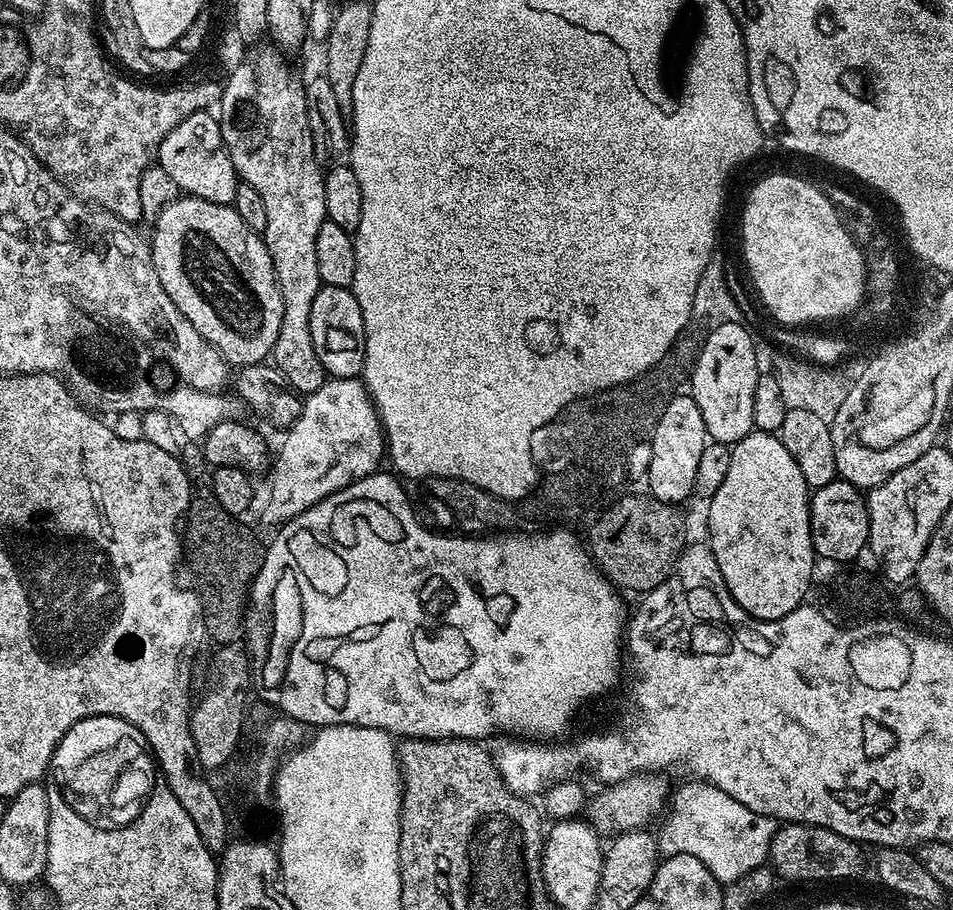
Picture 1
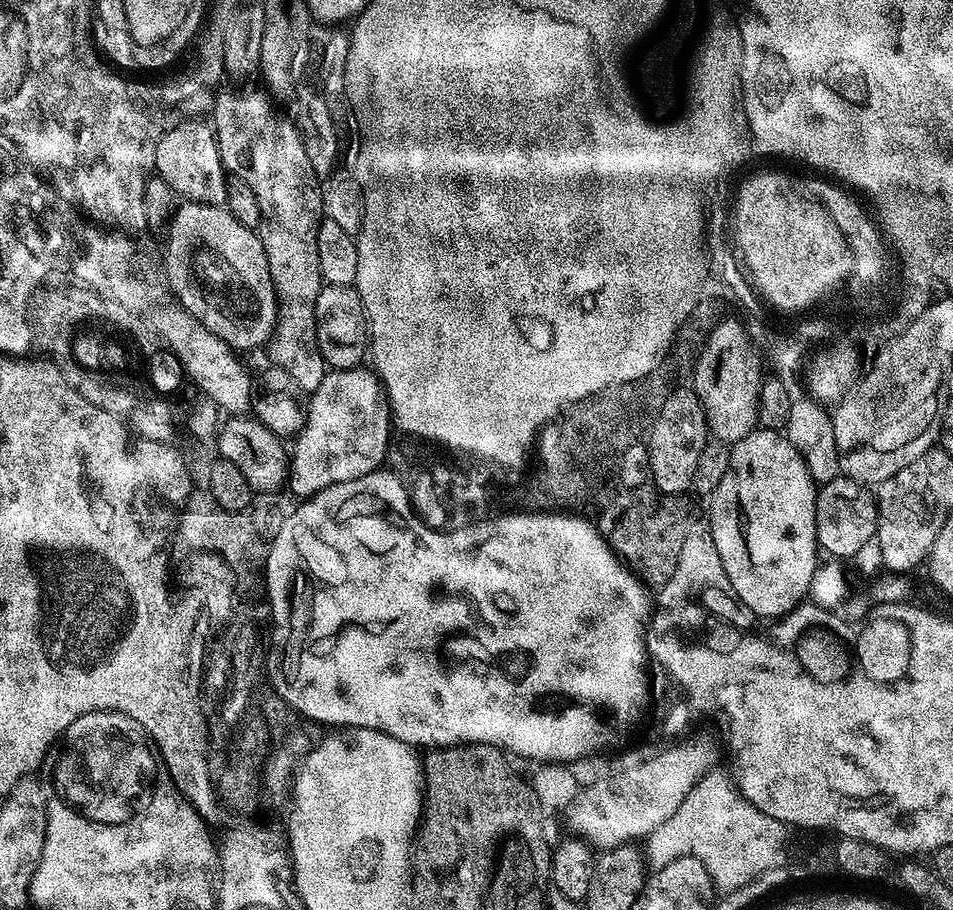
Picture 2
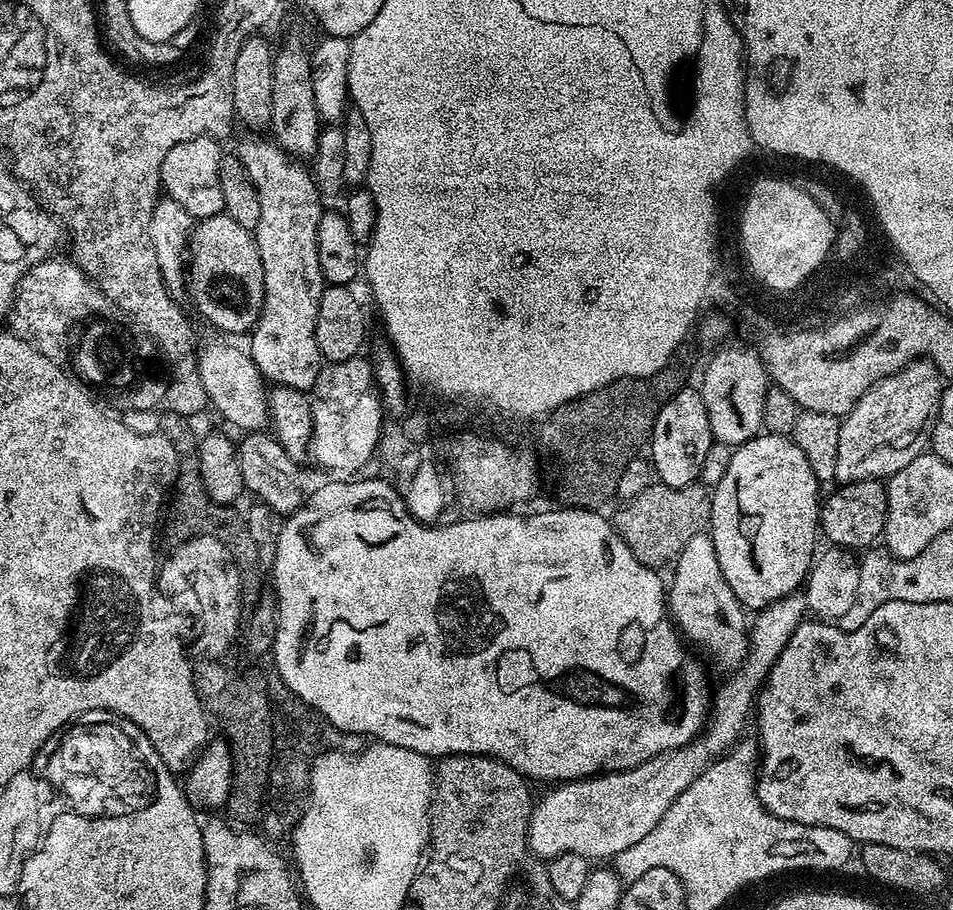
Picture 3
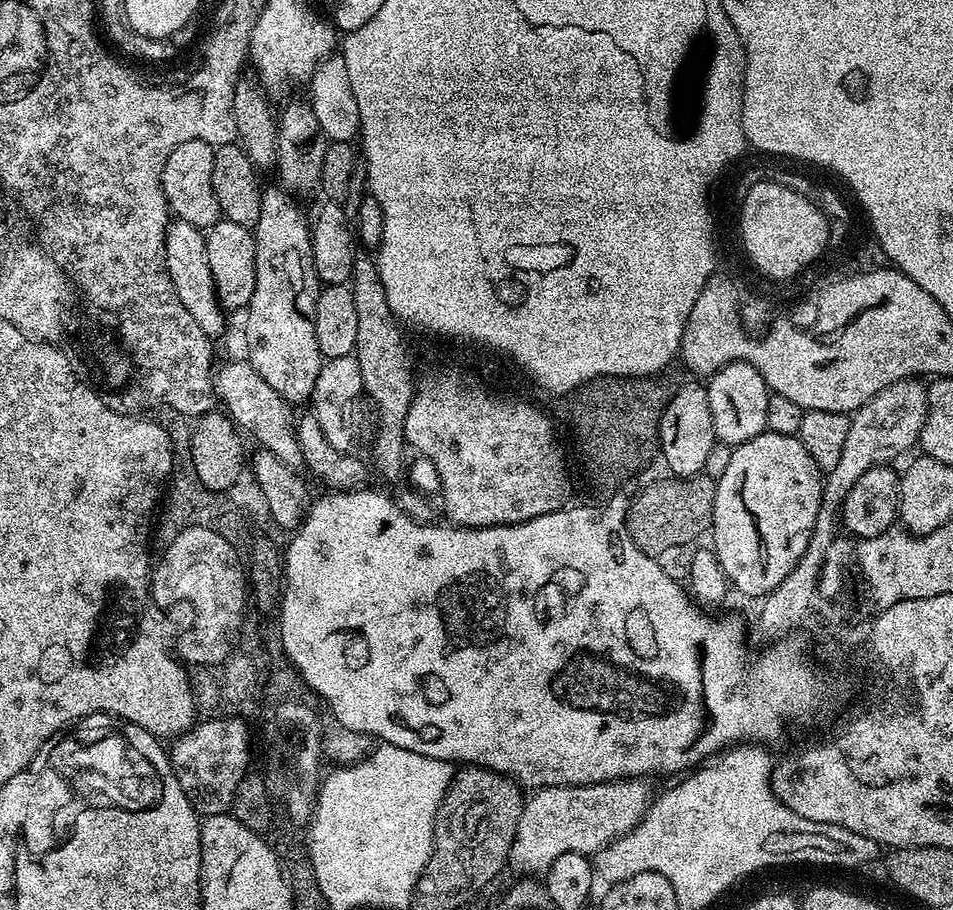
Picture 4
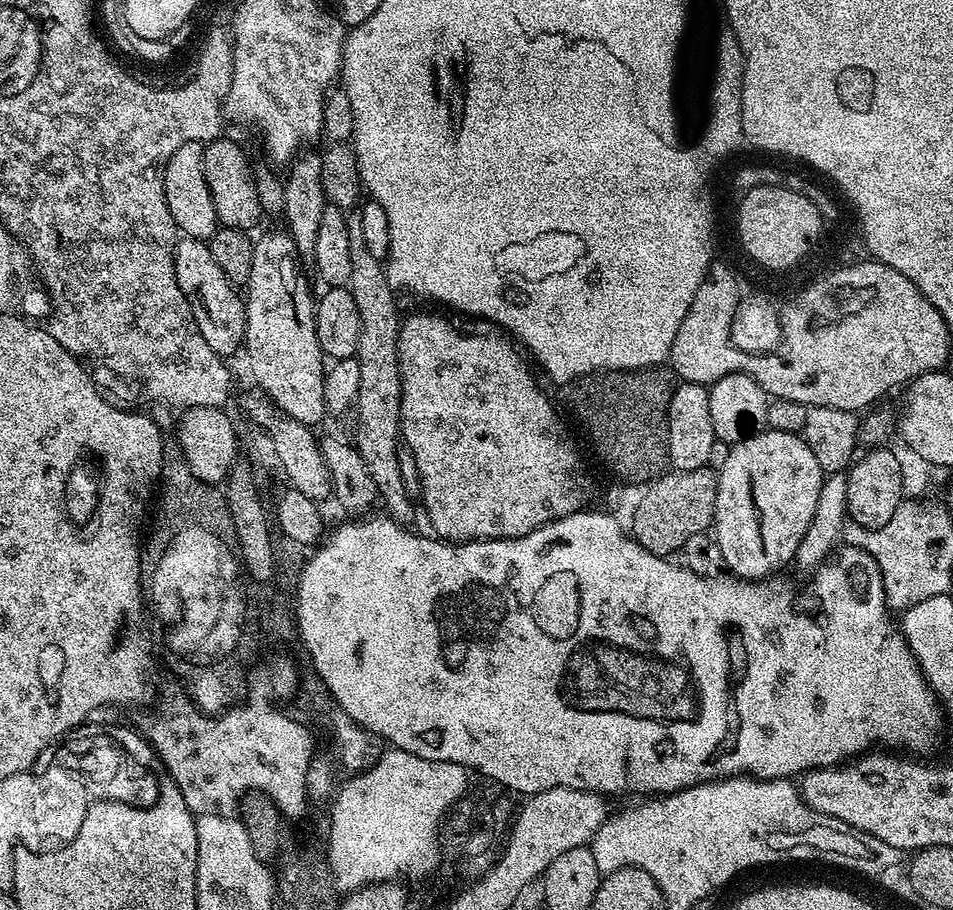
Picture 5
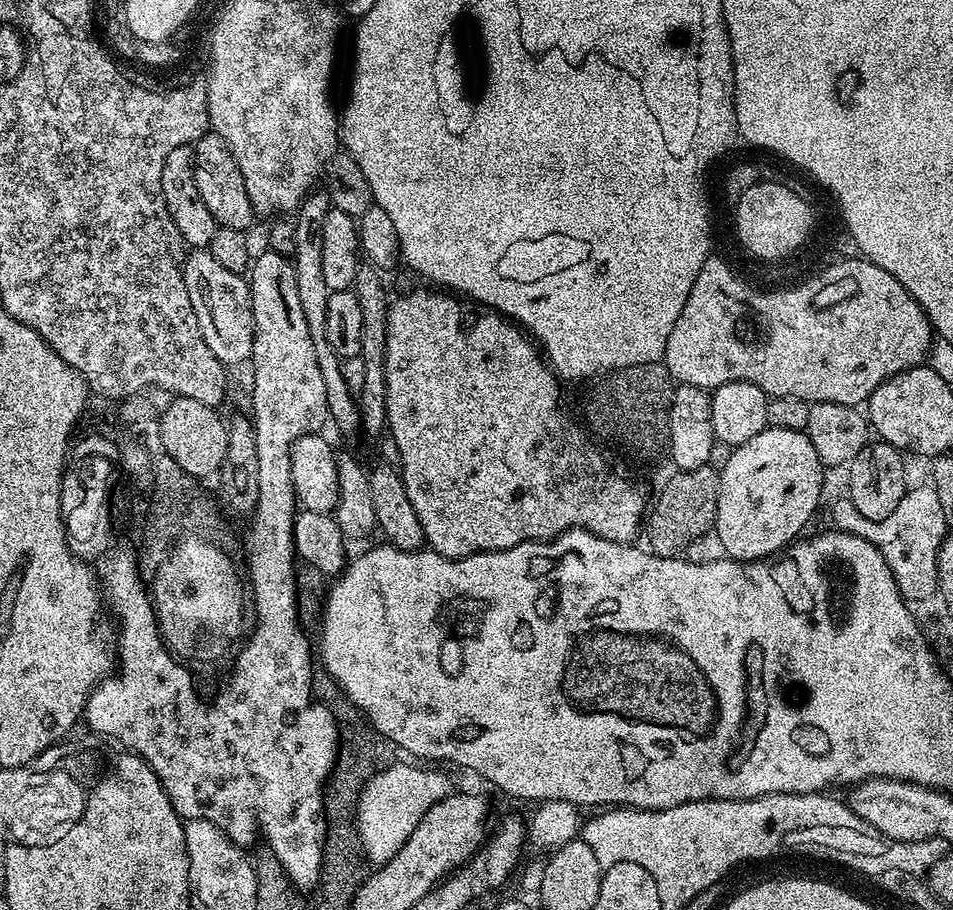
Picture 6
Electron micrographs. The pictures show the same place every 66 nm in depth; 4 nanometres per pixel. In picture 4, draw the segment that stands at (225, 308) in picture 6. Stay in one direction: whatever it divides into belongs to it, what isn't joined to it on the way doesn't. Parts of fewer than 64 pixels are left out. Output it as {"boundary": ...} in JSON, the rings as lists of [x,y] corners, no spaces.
{"boundary":[[[179,222],[169,223],[166,234],[166,266],[170,274],[170,282],[174,282],[174,290],[178,290],[178,298],[182,298],[182,306],[190,310],[194,322],[202,326],[209,338],[217,338],[224,332],[225,309],[221,308],[220,300],[216,297],[214,278],[210,274],[208,255],[204,241],[205,233],[199,228]]]}

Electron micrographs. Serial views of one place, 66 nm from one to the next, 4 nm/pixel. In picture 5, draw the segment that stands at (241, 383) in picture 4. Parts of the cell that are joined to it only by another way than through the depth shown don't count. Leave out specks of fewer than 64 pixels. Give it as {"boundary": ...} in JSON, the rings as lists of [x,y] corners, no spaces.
{"boundary":[[[255,395],[245,402],[244,408],[254,423],[261,424],[268,431],[268,436],[272,439],[271,453],[282,462],[284,475],[292,477],[297,490],[306,494],[306,498],[317,502],[323,501],[323,496],[327,497],[331,493],[332,475],[326,470],[326,462],[322,458],[322,450],[320,449],[320,440],[312,433],[315,431],[309,425],[297,420],[287,418],[276,420],[277,413],[274,411],[272,401],[263,395]]]}

